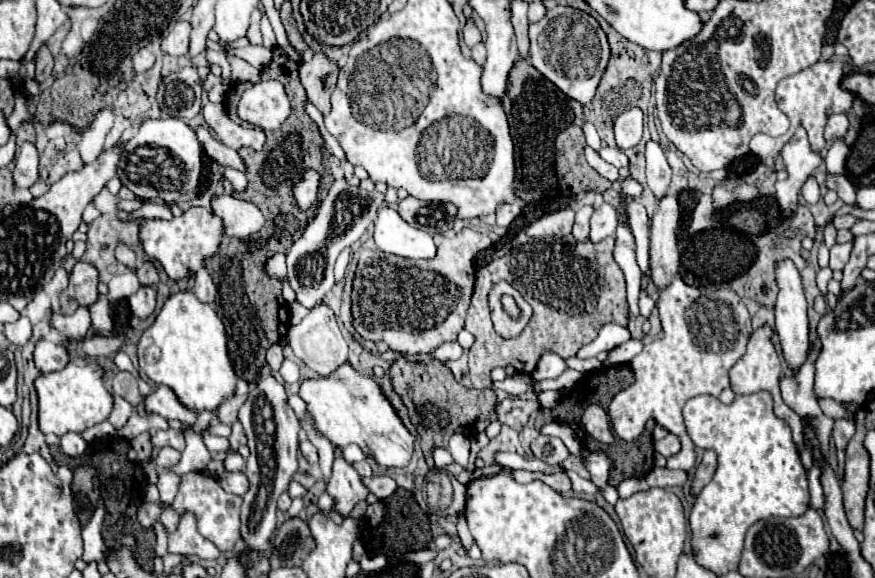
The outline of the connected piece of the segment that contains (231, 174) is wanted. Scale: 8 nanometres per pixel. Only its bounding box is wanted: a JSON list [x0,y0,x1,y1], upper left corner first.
[224,167,248,193]

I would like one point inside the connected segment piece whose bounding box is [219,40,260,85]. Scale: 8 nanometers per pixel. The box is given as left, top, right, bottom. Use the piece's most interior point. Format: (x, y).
(241, 71)

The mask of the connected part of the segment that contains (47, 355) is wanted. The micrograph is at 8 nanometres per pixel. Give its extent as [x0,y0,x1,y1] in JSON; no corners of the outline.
[34,339,70,373]

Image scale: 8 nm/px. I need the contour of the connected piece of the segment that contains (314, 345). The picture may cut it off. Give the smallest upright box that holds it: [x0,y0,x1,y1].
[288,301,348,377]

